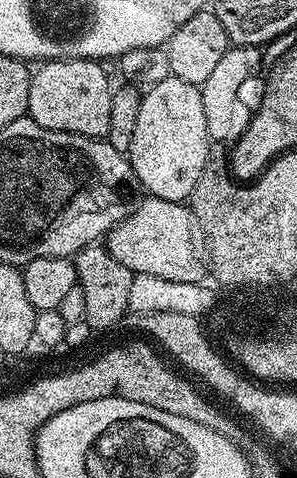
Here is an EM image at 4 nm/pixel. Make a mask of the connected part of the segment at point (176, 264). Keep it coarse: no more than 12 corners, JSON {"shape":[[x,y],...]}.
{"shape":[[153,195],[107,233],[133,273],[204,283],[190,207]]}

